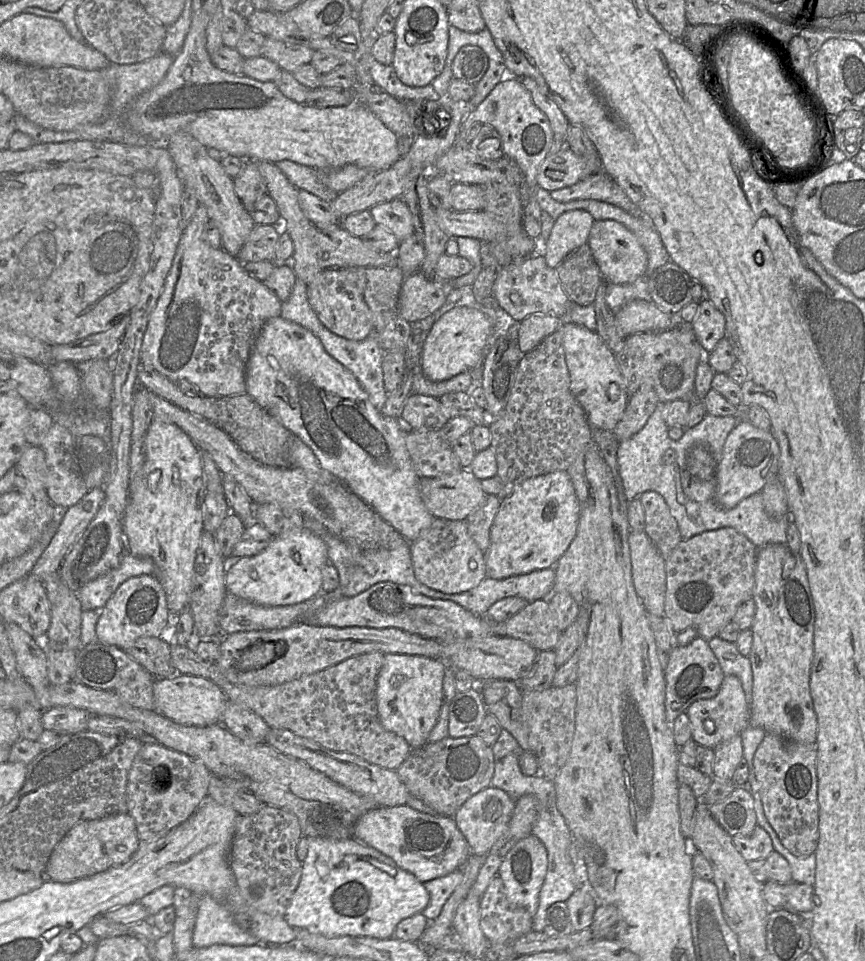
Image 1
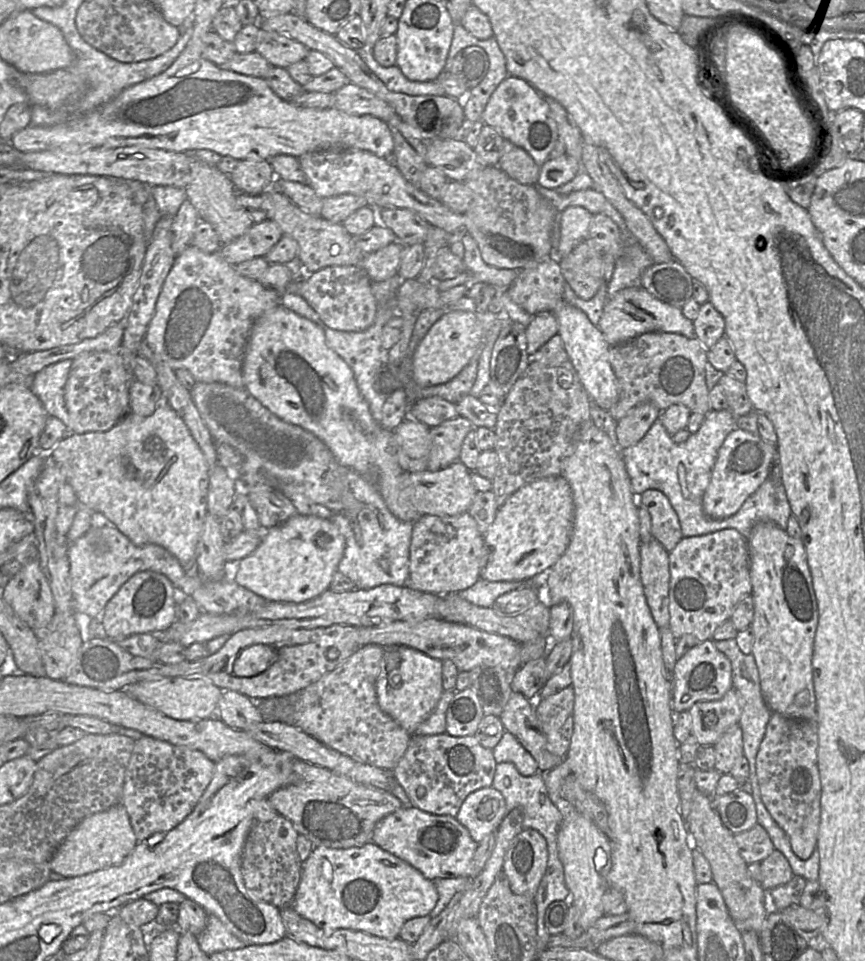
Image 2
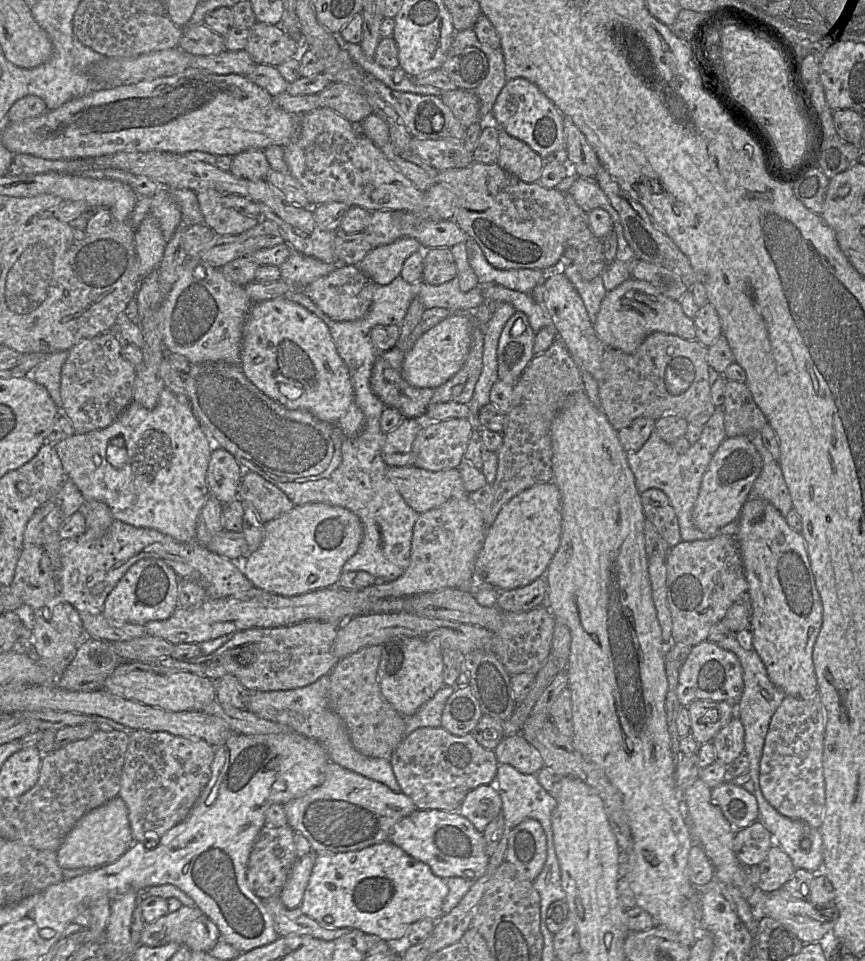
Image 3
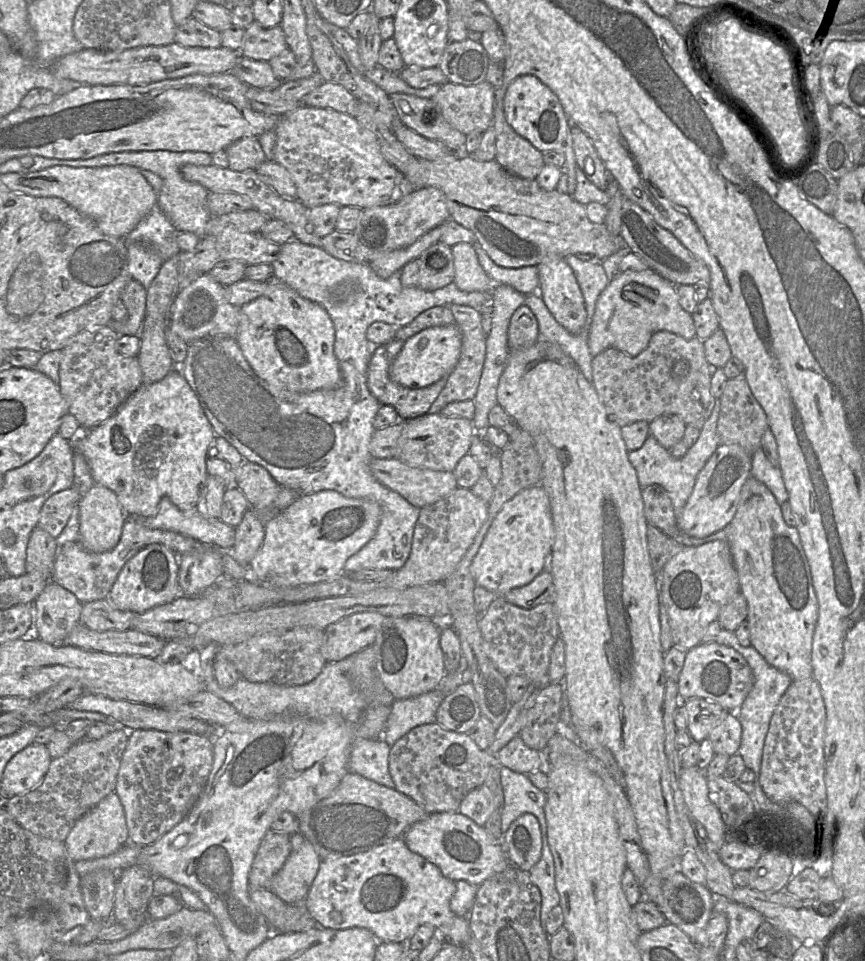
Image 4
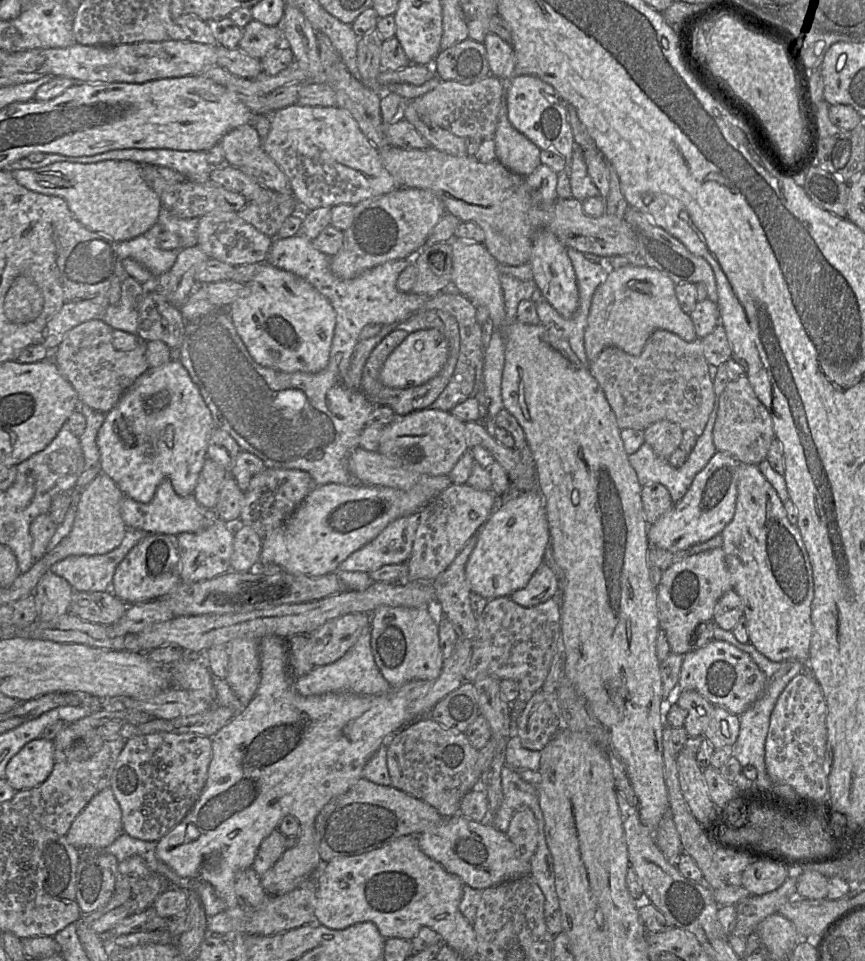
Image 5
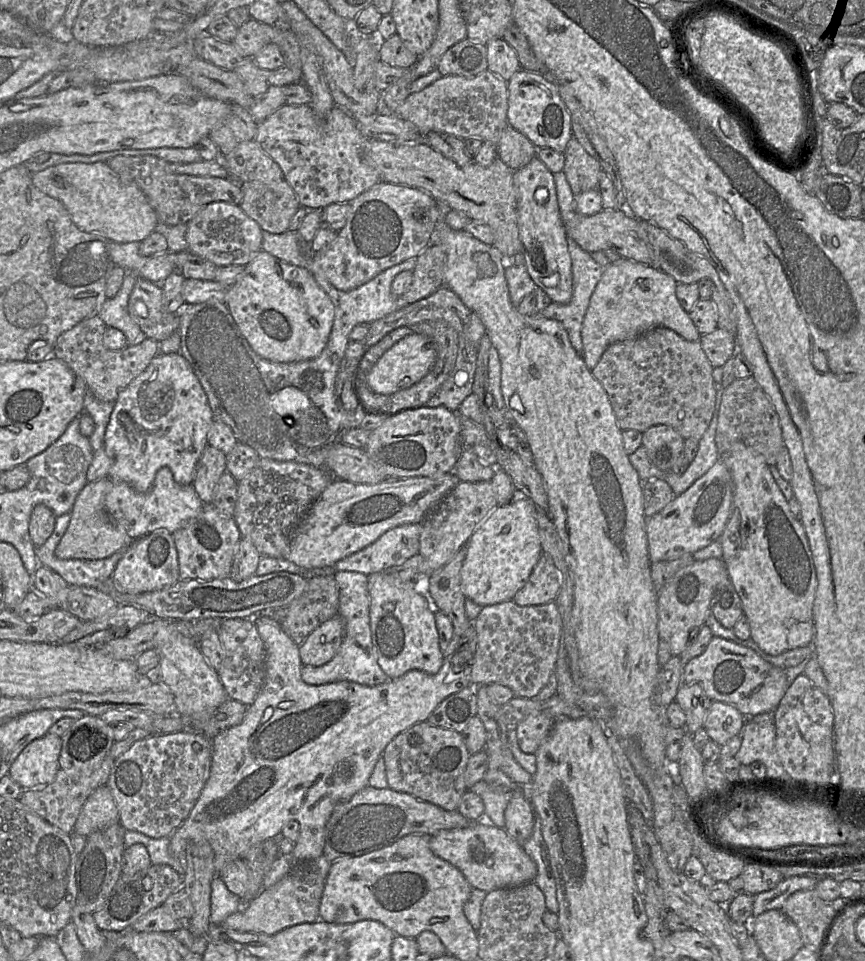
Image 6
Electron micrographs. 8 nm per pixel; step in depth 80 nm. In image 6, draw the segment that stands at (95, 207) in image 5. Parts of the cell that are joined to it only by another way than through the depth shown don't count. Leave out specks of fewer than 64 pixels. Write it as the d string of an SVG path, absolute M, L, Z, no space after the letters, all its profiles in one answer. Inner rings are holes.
M106 162L58 164L32 173L32 182L44 194L59 200L80 230L104 236L109 241L141 242L155 231L158 224L156 213L141 189L133 182L122 181Z

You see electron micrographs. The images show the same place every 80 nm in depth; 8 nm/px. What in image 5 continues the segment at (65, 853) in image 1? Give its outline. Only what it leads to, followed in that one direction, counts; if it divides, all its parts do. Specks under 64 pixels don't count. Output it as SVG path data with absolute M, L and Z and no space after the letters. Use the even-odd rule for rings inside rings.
M111 787L98 792L76 817L67 841L76 849L105 849L124 832L122 810Z

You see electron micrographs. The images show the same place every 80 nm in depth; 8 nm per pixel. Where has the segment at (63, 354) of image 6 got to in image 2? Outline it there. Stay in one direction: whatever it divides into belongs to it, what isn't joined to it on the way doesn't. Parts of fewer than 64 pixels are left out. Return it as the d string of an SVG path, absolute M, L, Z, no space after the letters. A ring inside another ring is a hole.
M118 350L90 351L72 361L65 385L65 403L70 417L69 433L107 431L129 410L129 388L132 374L125 369Z

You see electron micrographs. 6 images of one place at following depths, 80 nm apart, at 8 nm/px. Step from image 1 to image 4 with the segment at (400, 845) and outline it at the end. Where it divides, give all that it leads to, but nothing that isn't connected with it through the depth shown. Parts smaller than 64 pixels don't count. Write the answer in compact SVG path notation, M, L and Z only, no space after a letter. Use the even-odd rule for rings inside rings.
M459 811L430 813L423 820L410 826L402 838L412 852L435 864L445 877L453 881L465 880L480 886L485 880L505 870L511 864L502 840L491 837L484 827L478 826Z

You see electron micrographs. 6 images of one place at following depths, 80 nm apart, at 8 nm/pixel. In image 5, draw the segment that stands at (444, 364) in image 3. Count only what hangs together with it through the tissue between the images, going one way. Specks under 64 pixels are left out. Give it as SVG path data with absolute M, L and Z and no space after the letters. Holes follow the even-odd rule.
M437 329L420 330L409 334L390 354L381 372L380 382L388 388L412 388L425 384L442 370L447 361L449 346Z

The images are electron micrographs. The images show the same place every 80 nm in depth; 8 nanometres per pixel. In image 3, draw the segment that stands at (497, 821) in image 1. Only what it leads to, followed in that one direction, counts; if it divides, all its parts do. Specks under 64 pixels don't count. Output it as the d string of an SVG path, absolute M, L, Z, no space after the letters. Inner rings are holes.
M480 785L468 792L458 812L467 818L478 832L483 833L501 810L500 794L490 785Z

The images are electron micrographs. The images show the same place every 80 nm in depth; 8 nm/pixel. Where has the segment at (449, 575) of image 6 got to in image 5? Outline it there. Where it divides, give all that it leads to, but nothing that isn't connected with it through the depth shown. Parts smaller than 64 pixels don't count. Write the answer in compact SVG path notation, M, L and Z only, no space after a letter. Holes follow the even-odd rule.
M477 531L465 544L448 568L433 581L436 600L444 616L453 625L458 637L473 641L478 632L478 618L470 605L470 585L466 579L465 566L478 539Z

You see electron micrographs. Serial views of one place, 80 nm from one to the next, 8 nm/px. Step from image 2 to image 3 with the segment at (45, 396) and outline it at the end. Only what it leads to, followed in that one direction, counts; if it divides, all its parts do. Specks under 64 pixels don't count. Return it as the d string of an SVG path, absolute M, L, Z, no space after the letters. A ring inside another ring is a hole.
M67 350L50 353L43 362L30 371L31 379L47 389L60 413L62 413L61 371L67 357Z

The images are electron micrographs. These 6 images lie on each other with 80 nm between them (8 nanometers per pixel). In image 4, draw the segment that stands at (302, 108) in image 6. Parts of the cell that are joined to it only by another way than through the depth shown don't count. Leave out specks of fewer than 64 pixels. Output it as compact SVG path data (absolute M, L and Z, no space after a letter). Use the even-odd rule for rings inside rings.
M300 105L279 116L274 131L274 161L291 174L297 200L309 209L331 203L361 209L388 206L416 189L384 158L374 135L351 115Z

